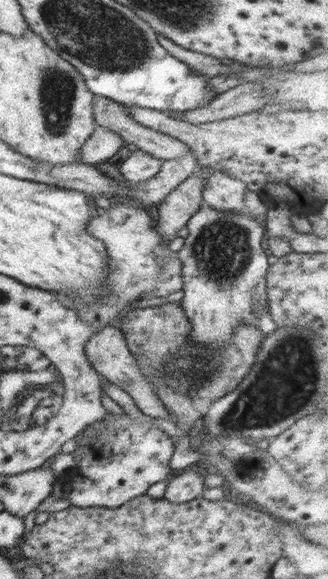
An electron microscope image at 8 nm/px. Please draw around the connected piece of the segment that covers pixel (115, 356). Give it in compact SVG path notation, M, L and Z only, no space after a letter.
M107 325L101 328L84 347L85 357L91 364L91 367L98 371L99 375L106 377L111 383L118 385L125 390L134 399L137 407L151 418L161 418L167 421L175 422L175 418L169 414L169 410L158 397L157 392L153 388L153 384L147 380L146 376L140 370L136 359L130 353L130 349L126 344L124 335L119 328Z

